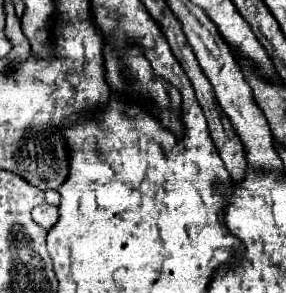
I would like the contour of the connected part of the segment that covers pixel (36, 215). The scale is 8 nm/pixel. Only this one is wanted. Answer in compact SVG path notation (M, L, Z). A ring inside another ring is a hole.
M50 204L36 206L36 210L32 210L32 220L38 226L42 226L44 230L50 230L56 224L56 220L58 220L58 208L50 206Z

